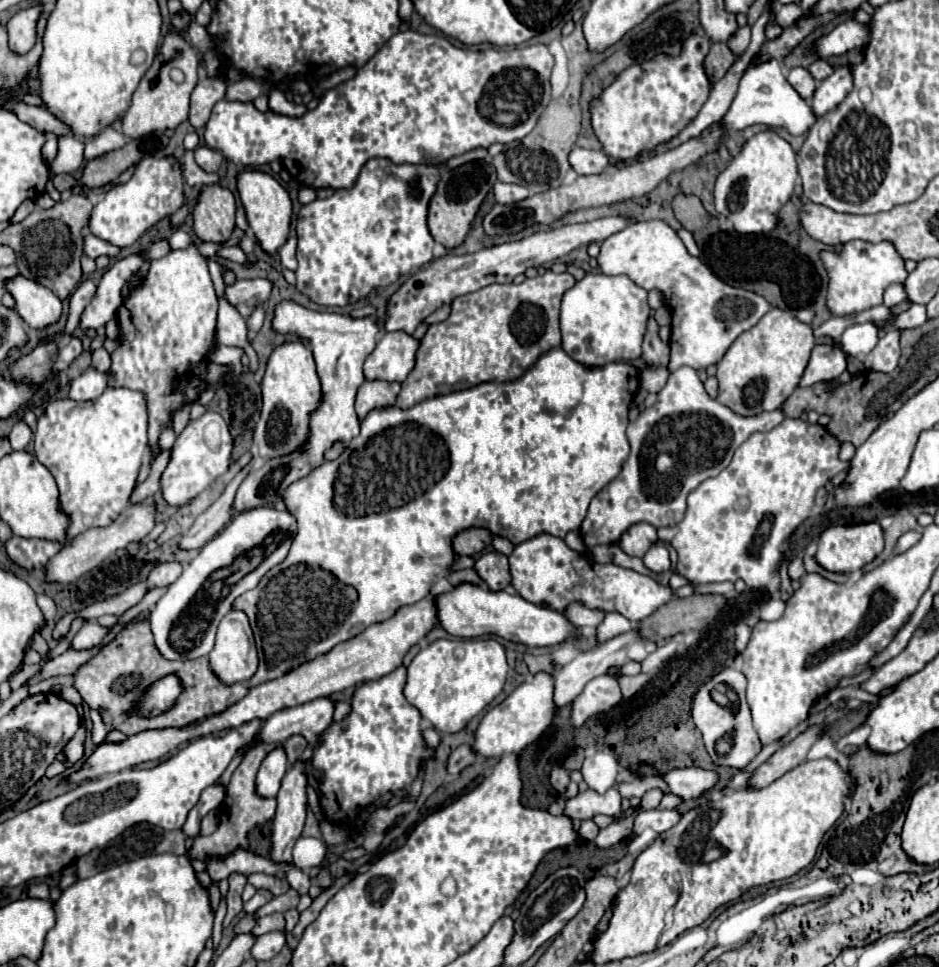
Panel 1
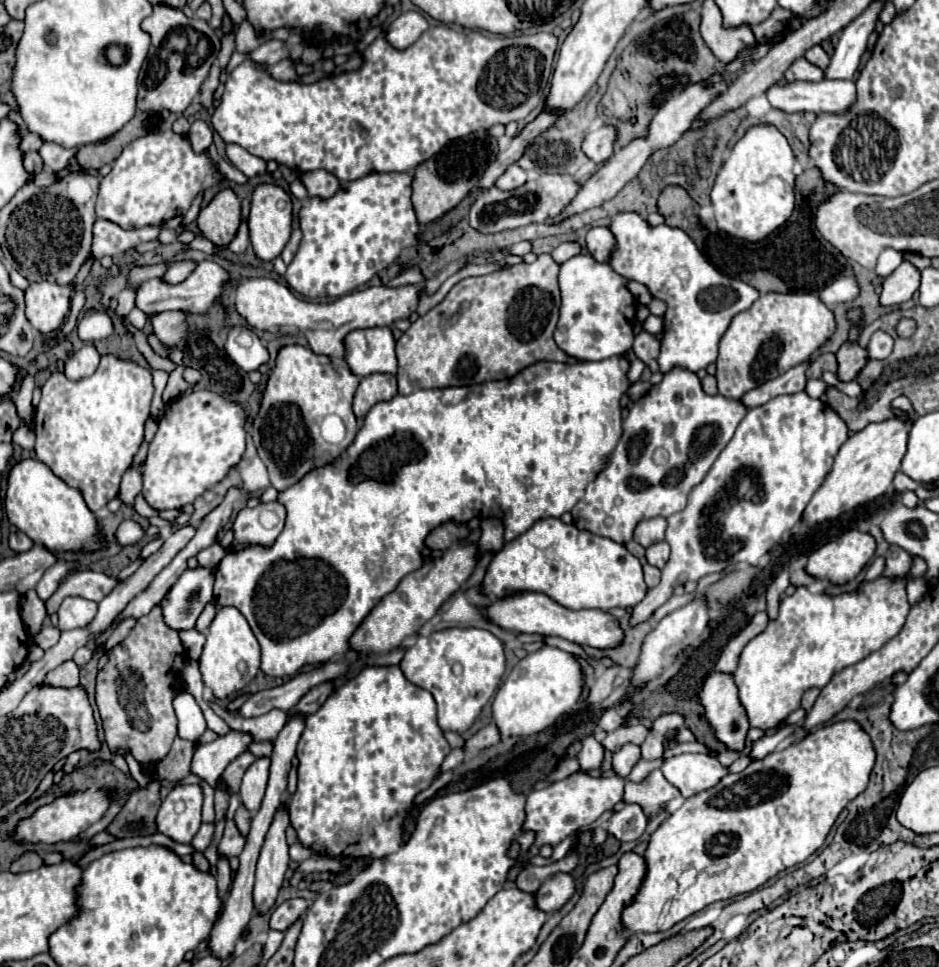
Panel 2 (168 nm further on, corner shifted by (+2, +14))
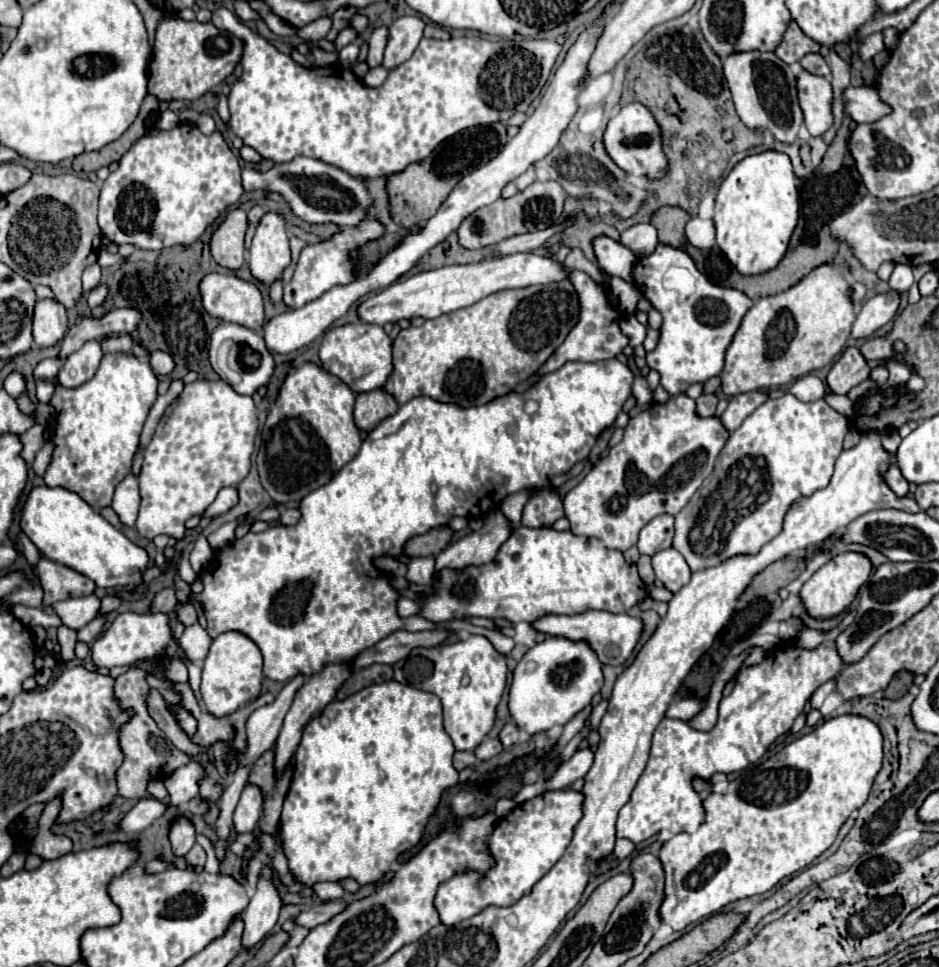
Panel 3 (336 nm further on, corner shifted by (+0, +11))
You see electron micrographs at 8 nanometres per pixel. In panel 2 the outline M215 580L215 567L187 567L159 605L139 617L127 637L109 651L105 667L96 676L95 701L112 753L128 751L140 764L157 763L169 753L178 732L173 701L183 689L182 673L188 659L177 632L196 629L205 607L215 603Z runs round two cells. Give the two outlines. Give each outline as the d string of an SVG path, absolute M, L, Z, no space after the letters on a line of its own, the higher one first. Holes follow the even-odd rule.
M187 567L159 602L165 625L176 632L195 630L205 607L215 603L215 580L215 567Z
M155 606L109 651L105 667L96 676L95 701L112 753L124 755L128 751L140 764L157 763L169 753L178 732L173 701L183 689L182 673L188 659L179 638L165 625L160 607Z

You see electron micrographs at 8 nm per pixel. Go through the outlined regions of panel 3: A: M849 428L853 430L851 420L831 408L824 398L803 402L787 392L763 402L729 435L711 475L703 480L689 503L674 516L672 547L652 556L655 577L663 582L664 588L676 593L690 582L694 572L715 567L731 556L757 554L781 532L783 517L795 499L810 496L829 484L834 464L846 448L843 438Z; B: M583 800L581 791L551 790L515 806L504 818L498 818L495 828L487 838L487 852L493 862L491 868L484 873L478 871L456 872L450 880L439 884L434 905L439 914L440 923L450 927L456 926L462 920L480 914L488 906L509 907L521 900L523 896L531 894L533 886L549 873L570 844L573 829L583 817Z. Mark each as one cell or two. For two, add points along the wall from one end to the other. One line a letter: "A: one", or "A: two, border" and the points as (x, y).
A: two, border (672, 547), (682, 555), (692, 572)
B: one

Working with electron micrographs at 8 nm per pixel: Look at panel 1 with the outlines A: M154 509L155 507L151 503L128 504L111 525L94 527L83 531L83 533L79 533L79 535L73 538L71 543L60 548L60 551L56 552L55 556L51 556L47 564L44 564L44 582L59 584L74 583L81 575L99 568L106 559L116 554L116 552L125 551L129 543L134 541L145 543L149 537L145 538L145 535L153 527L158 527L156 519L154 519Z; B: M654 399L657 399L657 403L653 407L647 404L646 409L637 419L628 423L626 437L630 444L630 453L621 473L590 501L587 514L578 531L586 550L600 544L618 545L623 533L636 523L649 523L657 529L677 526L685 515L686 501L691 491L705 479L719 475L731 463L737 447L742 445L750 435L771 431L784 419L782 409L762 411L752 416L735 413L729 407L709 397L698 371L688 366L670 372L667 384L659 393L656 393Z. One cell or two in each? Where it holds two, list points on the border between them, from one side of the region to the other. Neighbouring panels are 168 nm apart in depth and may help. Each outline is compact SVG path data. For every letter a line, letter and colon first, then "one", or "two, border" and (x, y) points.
A: one
B: one

